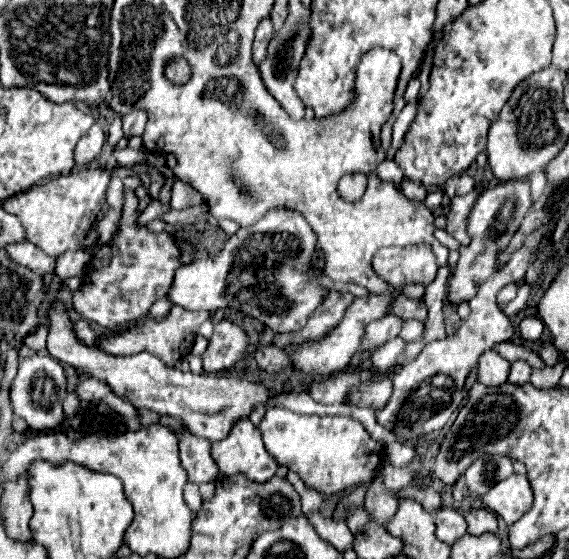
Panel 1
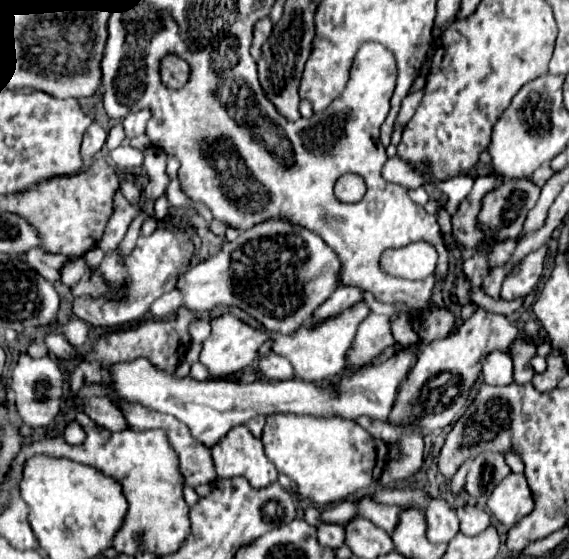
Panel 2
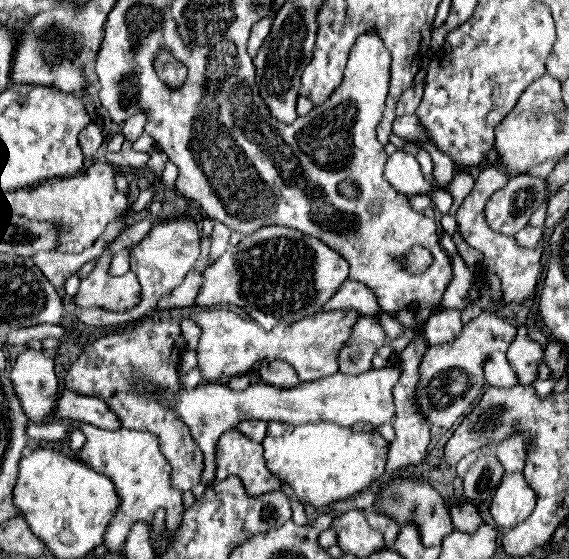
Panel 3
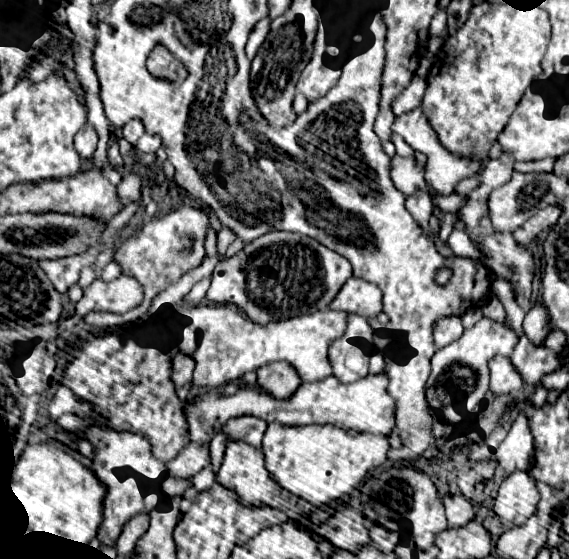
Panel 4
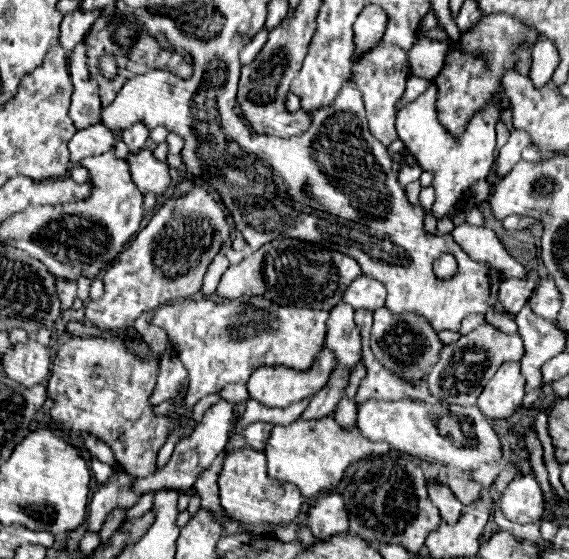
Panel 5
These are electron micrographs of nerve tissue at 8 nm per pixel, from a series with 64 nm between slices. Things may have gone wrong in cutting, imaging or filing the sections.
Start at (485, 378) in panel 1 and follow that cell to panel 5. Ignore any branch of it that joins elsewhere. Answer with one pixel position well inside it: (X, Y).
(504, 395)

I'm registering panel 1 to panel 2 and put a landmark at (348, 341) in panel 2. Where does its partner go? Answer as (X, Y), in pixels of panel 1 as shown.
(348, 341)

